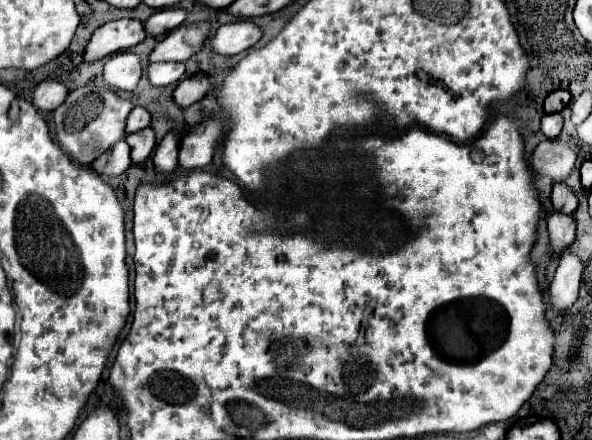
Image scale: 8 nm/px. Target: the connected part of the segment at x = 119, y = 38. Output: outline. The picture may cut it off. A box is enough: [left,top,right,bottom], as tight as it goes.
[84,19,146,61]

